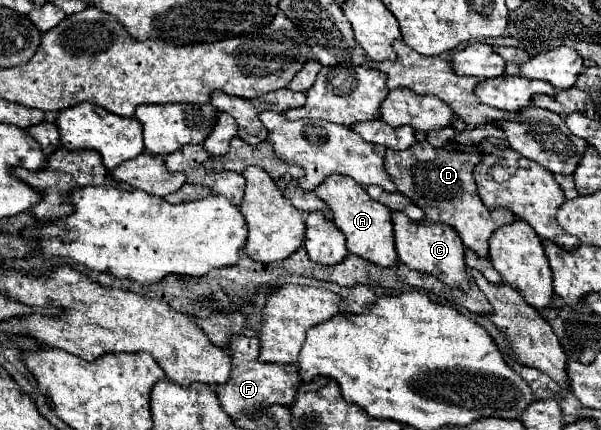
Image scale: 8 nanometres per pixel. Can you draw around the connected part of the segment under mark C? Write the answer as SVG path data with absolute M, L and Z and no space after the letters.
M404 212L392 214L394 222L394 236L396 236L396 252L400 262L404 262L408 268L432 274L438 280L442 280L450 288L462 288L468 290L468 270L464 264L464 244L456 230L452 230L446 224L434 224L424 220L422 224L412 224Z

